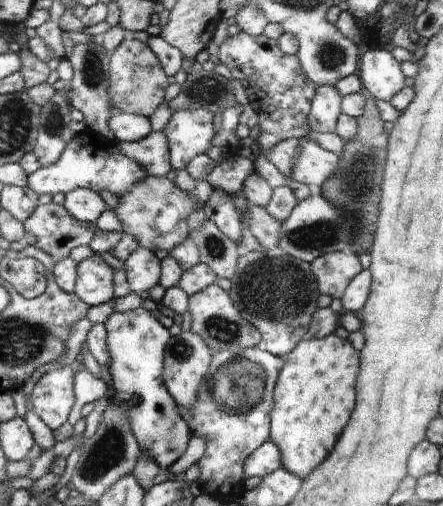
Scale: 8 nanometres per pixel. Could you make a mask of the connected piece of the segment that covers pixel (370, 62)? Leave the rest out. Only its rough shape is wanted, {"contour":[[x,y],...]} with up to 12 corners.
{"contour":[[386,50],[361,54],[358,74],[377,101],[390,101],[406,79]]}

